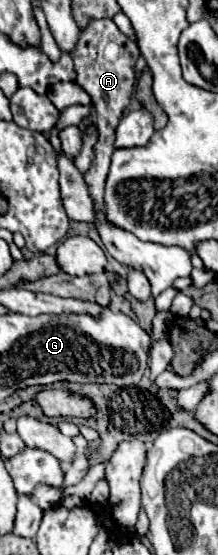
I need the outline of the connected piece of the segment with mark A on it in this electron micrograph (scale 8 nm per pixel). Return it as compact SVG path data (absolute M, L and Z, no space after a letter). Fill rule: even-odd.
M93 20L85 32L81 32L77 48L73 52L73 62L75 62L75 72L77 72L77 84L91 96L95 112L97 112L97 144L93 148L93 162L91 168L85 172L85 182L89 188L89 194L95 202L95 214L101 214L103 210L103 186L105 186L105 176L109 172L109 158L115 150L115 128L123 116L131 94L135 86L135 62L139 58L139 48L133 40L129 40L113 20ZM115 44L119 54L115 60L105 58L105 46Z

